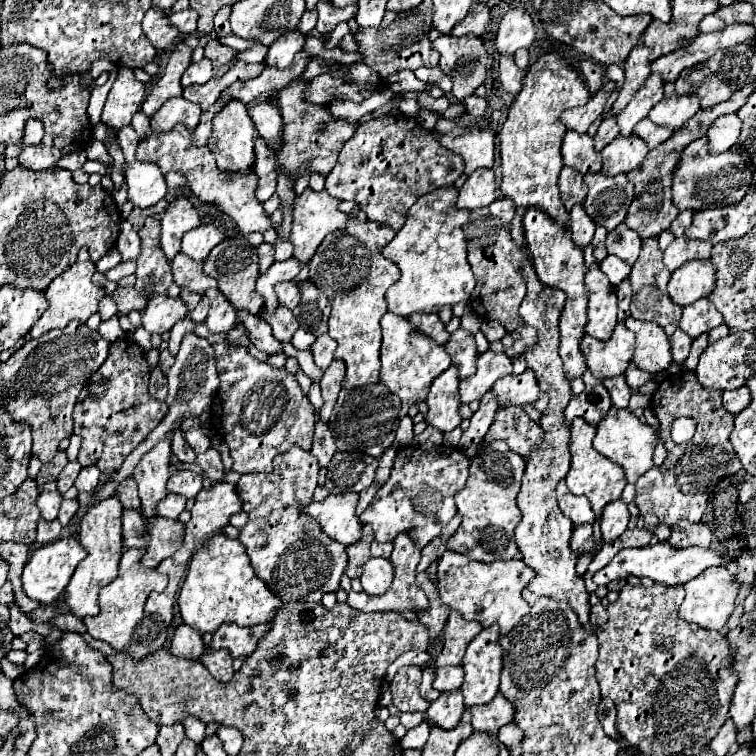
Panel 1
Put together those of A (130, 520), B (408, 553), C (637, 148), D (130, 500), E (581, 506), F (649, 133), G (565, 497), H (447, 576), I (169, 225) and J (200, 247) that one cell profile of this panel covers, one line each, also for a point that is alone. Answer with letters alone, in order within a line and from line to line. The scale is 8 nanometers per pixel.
A
B
C
D
E G
F
H
I
J

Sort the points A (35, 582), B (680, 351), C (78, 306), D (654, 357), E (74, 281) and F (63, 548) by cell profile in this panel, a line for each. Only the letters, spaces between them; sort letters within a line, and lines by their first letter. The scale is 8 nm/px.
A F
B
C E
D

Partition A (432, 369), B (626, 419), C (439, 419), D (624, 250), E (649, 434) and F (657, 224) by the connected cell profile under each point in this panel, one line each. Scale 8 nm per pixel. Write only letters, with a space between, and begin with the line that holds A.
A
B E
C
D
F

